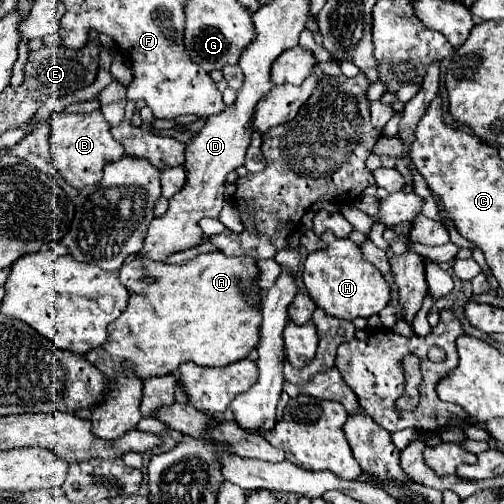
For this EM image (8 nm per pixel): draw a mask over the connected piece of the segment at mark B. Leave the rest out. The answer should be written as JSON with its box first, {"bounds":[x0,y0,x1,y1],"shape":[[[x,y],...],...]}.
{"bounds":[50,110,124,190],"shape":[[[100,110],[90,114],[56,112],[50,118],[50,126],[52,164],[58,170],[58,174],[76,190],[86,188],[90,184],[98,184],[102,180],[102,168],[124,154],[122,144],[112,138],[110,124],[104,120]]]}

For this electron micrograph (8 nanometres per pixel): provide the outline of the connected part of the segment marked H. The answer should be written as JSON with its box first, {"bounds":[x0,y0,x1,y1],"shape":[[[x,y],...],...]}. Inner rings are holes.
{"bounds":[302,232,390,322],"shape":[[[324,232],[322,242],[326,248],[308,254],[302,272],[302,280],[316,306],[328,316],[350,322],[354,318],[370,318],[372,314],[378,314],[382,308],[386,308],[390,302],[388,282],[378,268],[362,260],[362,254],[358,254],[358,244],[348,238],[336,238],[332,232]]]}

